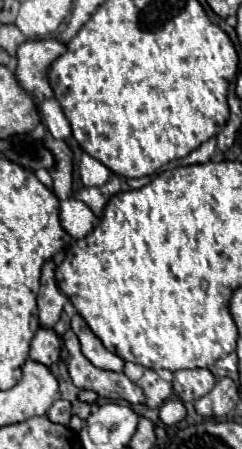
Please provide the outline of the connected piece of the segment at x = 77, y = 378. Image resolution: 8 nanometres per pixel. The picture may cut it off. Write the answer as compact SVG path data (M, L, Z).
M71 329L63 335L63 341L65 341L65 347L69 351L67 369L69 369L69 375L71 375L71 381L75 387L91 389L99 397L105 397L109 401L123 399L129 405L145 405L143 389L137 387L127 375L97 369L95 365L91 365L91 361L81 353L79 339Z

